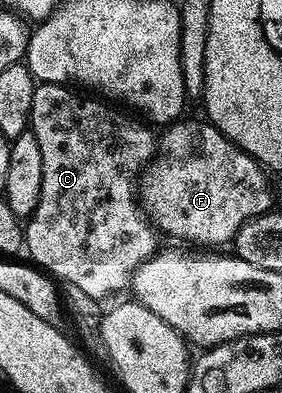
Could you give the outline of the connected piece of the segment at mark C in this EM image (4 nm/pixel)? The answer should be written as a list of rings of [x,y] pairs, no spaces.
[[[46,83],[36,84],[33,91],[33,107],[31,108],[31,123],[29,132],[37,139],[37,147],[41,147],[41,195],[37,199],[37,207],[25,221],[25,253],[28,253],[30,260],[38,268],[46,271],[52,278],[60,282],[68,281],[76,287],[81,287],[82,291],[96,299],[111,297],[114,293],[126,290],[131,284],[131,277],[137,269],[145,264],[150,257],[154,257],[160,248],[160,238],[157,230],[147,219],[146,213],[141,208],[141,202],[137,196],[137,186],[139,178],[144,169],[155,160],[157,156],[157,133],[150,124],[112,107],[110,104],[96,99],[91,95],[84,95],[74,88],[66,85],[48,85]]]

